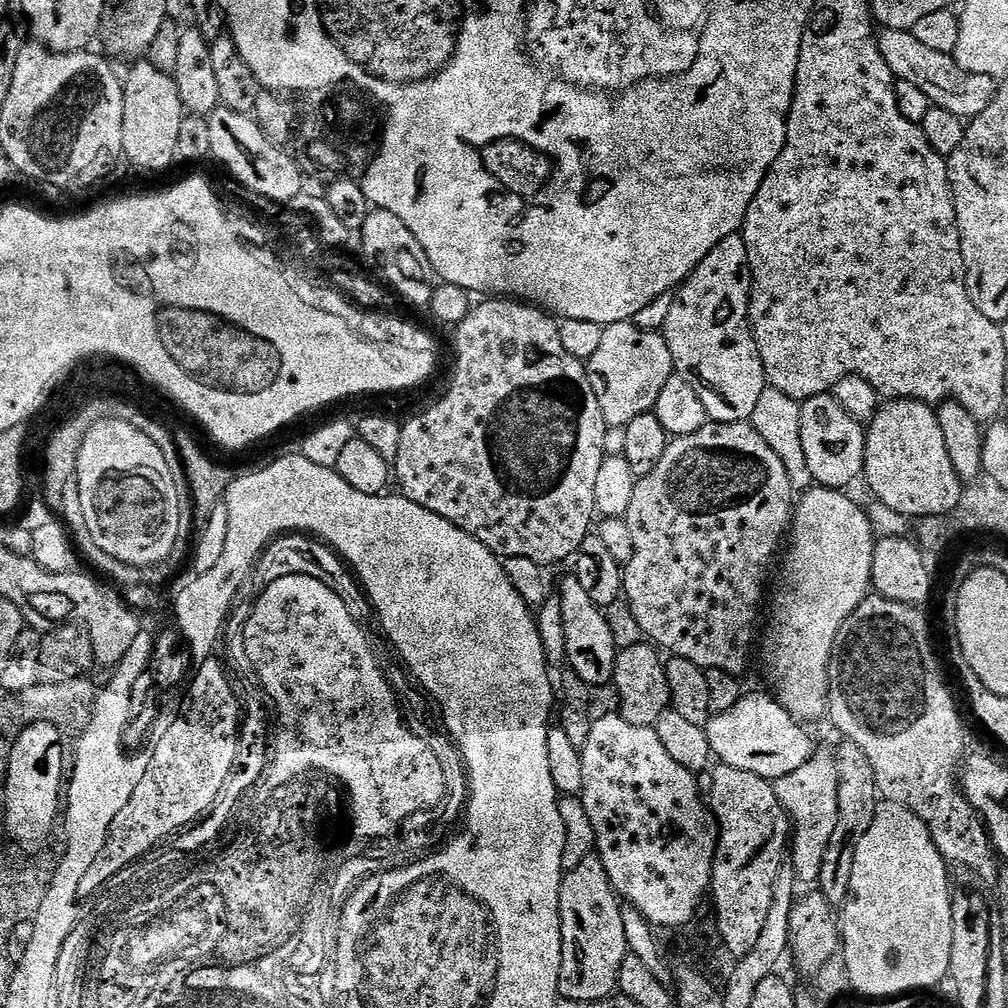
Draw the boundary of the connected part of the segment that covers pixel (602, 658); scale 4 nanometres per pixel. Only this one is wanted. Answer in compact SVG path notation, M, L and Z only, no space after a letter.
M568 574L564 585L558 591L562 606L563 625L566 628L567 667L582 678L593 690L600 690L603 684L612 684L616 669L616 653L614 635L605 616L605 609L595 604L593 598L586 593L575 574Z

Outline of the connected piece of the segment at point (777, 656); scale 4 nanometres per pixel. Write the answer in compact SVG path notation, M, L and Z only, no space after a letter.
M816 486L799 497L790 525L792 549L784 564L784 589L776 596L768 637L764 640L764 664L772 679L771 691L781 706L799 722L823 721L827 717L828 663L838 630L842 630L846 618L858 610L872 588L872 563L878 537L872 531L867 511L844 495L848 494L835 488Z

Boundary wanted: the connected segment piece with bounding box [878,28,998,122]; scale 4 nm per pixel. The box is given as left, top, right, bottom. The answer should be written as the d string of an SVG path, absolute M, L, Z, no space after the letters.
M884 28L879 33L878 43L882 58L886 58L886 66L890 66L892 75L902 82L910 82L926 94L928 101L937 108L950 110L950 114L959 116L967 122L973 120L982 110L990 106L998 87L991 76L970 74L958 66L955 55L939 53L918 42L912 31L903 32L893 28Z

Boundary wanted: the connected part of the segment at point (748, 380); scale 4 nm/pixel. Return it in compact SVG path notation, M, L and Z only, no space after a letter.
M743 235L727 236L718 242L718 246L714 246L714 250L710 250L710 254L706 254L706 258L702 258L700 265L679 285L678 291L672 296L670 314L662 329L666 346L670 346L675 375L694 386L698 398L702 398L706 406L709 421L717 424L751 421L754 406L758 406L758 398L762 398L766 387L762 358L752 333L752 321L748 318L751 297L752 271L748 247Z

